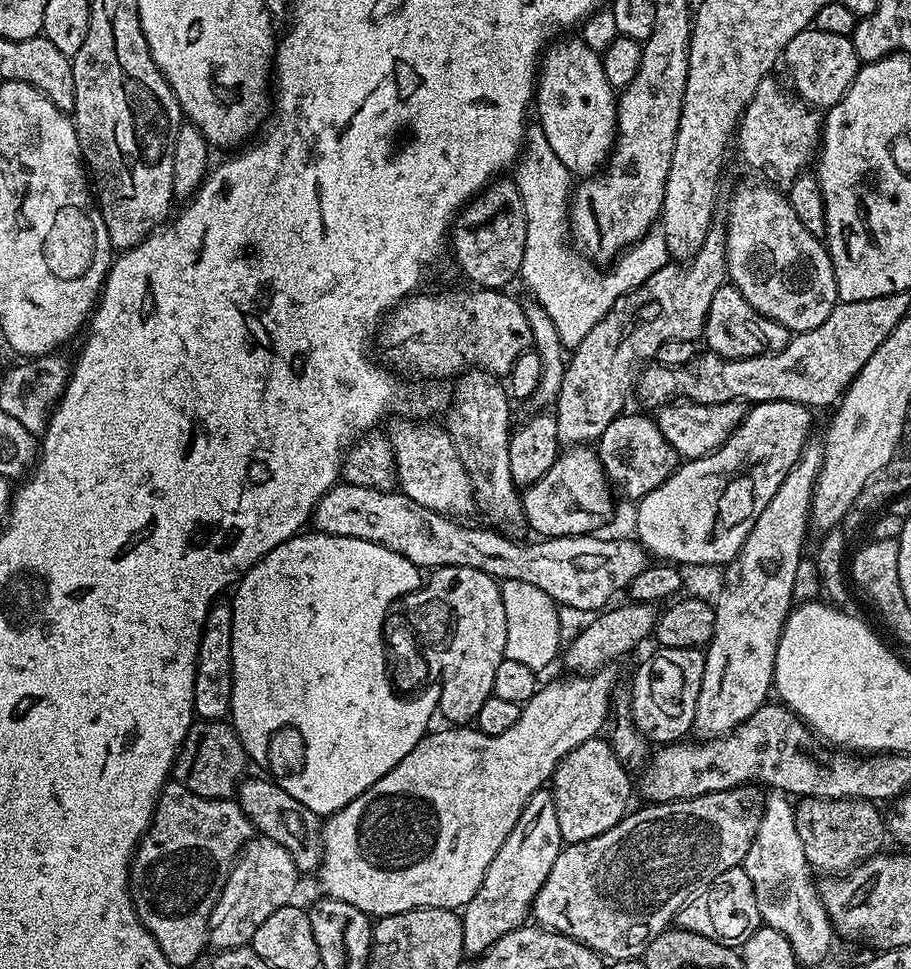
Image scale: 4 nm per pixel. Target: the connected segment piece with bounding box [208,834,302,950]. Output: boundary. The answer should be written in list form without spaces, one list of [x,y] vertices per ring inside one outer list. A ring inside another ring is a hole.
[[[259,834],[253,835],[236,857],[222,894],[210,914],[209,945],[216,950],[251,945],[254,930],[258,930],[258,926],[262,926],[262,922],[266,922],[274,910],[297,899],[296,883],[299,880],[302,880],[302,873],[297,870],[290,854],[278,846],[278,842],[270,842],[270,838]]]

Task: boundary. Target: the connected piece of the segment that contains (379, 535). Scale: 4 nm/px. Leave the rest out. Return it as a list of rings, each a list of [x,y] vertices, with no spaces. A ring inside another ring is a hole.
[[[337,482],[332,489],[317,502],[310,517],[310,524],[315,531],[342,538],[362,538],[366,542],[374,542],[402,554],[410,562],[414,562],[421,570],[435,570],[450,566],[470,566],[474,570],[482,570],[490,574],[498,582],[508,579],[521,579],[530,582],[555,600],[557,605],[574,607],[596,614],[607,609],[613,603],[612,595],[616,591],[627,589],[629,582],[638,578],[642,570],[650,563],[649,553],[644,551],[643,544],[635,539],[603,540],[603,535],[586,536],[554,536],[540,538],[537,544],[520,545],[516,540],[507,540],[501,531],[488,528],[467,528],[464,522],[457,522],[453,517],[430,510],[426,506],[418,506],[399,490],[383,492],[370,486],[354,486]]]

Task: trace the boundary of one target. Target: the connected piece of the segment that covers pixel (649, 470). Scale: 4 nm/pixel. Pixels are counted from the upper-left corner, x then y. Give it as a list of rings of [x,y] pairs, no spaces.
[[[621,414],[606,426],[598,441],[598,455],[604,472],[609,481],[624,496],[629,496],[632,502],[638,502],[650,490],[662,486],[666,478],[678,467],[678,457],[674,446],[666,442],[662,430],[656,425],[655,419],[648,416],[628,416]]]

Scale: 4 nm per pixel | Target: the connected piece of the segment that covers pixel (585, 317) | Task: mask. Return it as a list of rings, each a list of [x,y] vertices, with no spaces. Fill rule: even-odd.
[[[538,126],[529,129],[517,170],[514,179],[526,215],[526,249],[519,277],[524,280],[535,303],[554,322],[561,344],[573,348],[624,298],[621,292],[616,292],[612,300],[608,300],[608,296],[596,300],[596,292],[600,292],[596,284],[608,284],[612,274],[616,276],[616,272],[620,272],[620,266],[614,262],[608,271],[604,271],[569,244],[574,177],[559,161]]]

